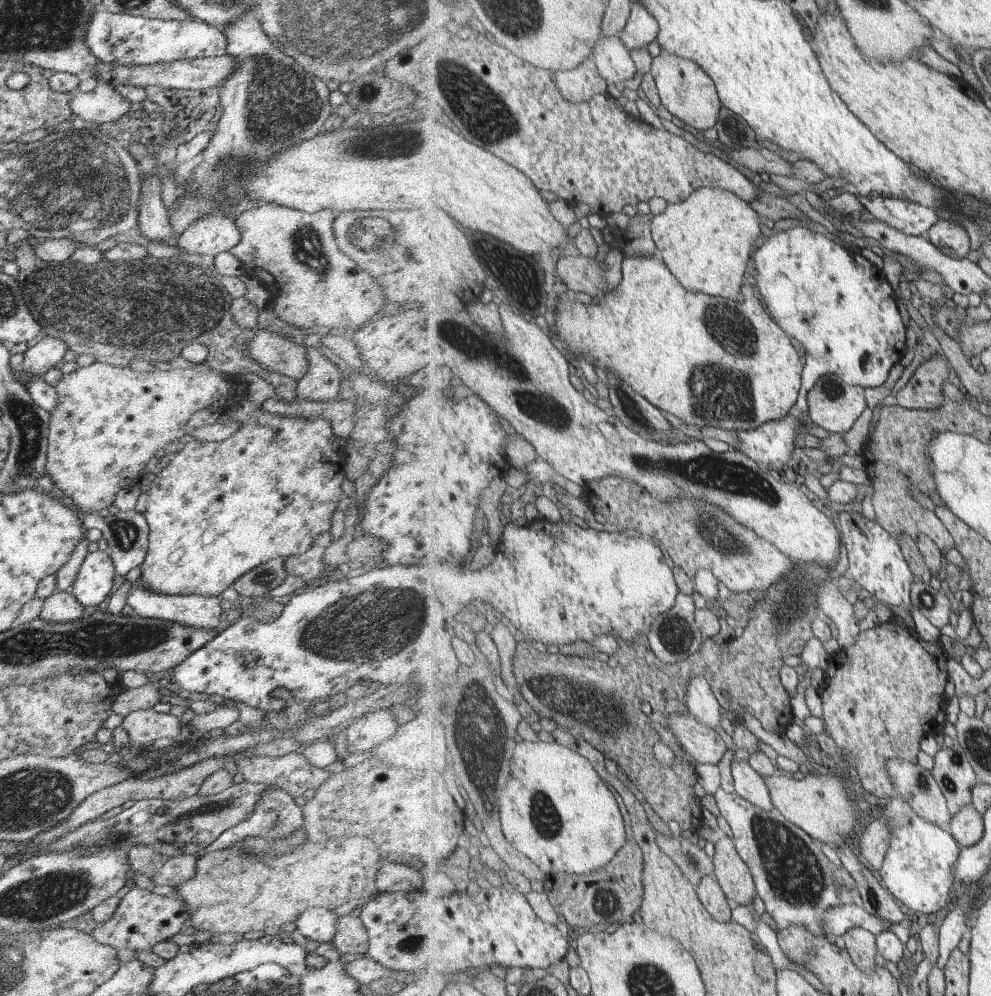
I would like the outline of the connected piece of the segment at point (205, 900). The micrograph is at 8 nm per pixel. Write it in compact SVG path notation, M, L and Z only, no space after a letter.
M343 838L331 840L327 844L313 844L306 840L292 853L280 857L249 858L239 854L233 844L226 847L214 846L203 850L196 856L196 875L177 888L177 897L181 897L188 911L190 919L186 926L201 930L209 930L213 934L233 932L259 932L271 926L280 927L297 920L297 917L309 908L323 908L331 910L343 906L347 902L365 900L376 892L375 874L379 870L379 854L371 840L361 838Z

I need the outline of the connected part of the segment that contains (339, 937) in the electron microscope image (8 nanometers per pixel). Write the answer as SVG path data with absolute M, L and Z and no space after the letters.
M339 917L336 920L336 933L331 944L347 956L363 954L368 947L368 938L365 927L359 917Z

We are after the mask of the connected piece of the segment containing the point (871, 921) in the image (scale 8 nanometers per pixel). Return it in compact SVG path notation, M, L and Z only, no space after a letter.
M840 905L826 913L826 933L843 936L849 929L863 927L874 935L881 934L891 928L889 919L868 913L865 908L856 905Z

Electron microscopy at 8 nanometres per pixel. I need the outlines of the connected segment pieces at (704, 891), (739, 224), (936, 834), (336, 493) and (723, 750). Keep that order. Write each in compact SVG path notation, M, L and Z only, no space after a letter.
M707 875L701 879L698 887L700 901L716 919L723 922L731 921L733 904L723 890L715 875Z
M701 187L683 202L668 203L664 212L655 216L650 225L657 243L657 254L690 291L701 291L721 298L741 298L743 278L745 274L749 278L753 253L765 238L763 222L755 208L751 209L750 202L742 200L734 192L717 187Z
M895 794L879 810L882 813L881 817L887 817L892 822L893 829L889 852L878 872L882 884L898 898L901 904L911 908L915 915L918 913L930 915L946 907L950 902L951 888L954 887L954 864L959 858L962 846L948 829L921 818L908 801L905 801L900 795Z
M244 398L238 400L227 411L222 413L223 421L241 420L243 426L237 429L232 436L224 441L208 442L193 441L181 446L173 447L170 460L160 472L154 472L146 478L148 489L140 504L141 513L144 514L148 524L148 543L144 561L140 564L139 584L156 595L201 595L204 597L218 597L225 588L231 586L242 574L248 570L262 565L268 560L281 557L294 557L309 551L312 540L322 532L329 530L329 519L334 510L341 506L341 498L345 494L347 481L345 479L345 454L331 445L331 425L324 419L296 420L284 418L273 412L263 412L255 404Z
M688 712L673 713L668 725L671 725L677 740L683 743L684 749L697 763L716 765L727 754L727 744L715 729L705 726Z

